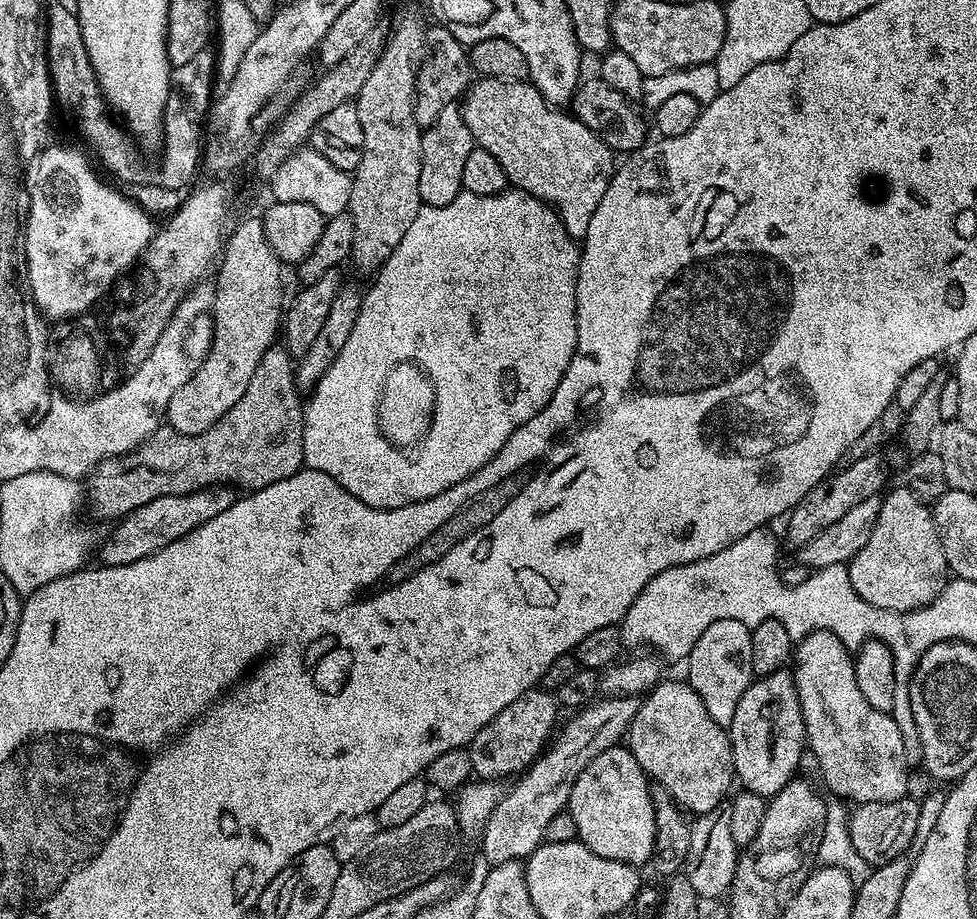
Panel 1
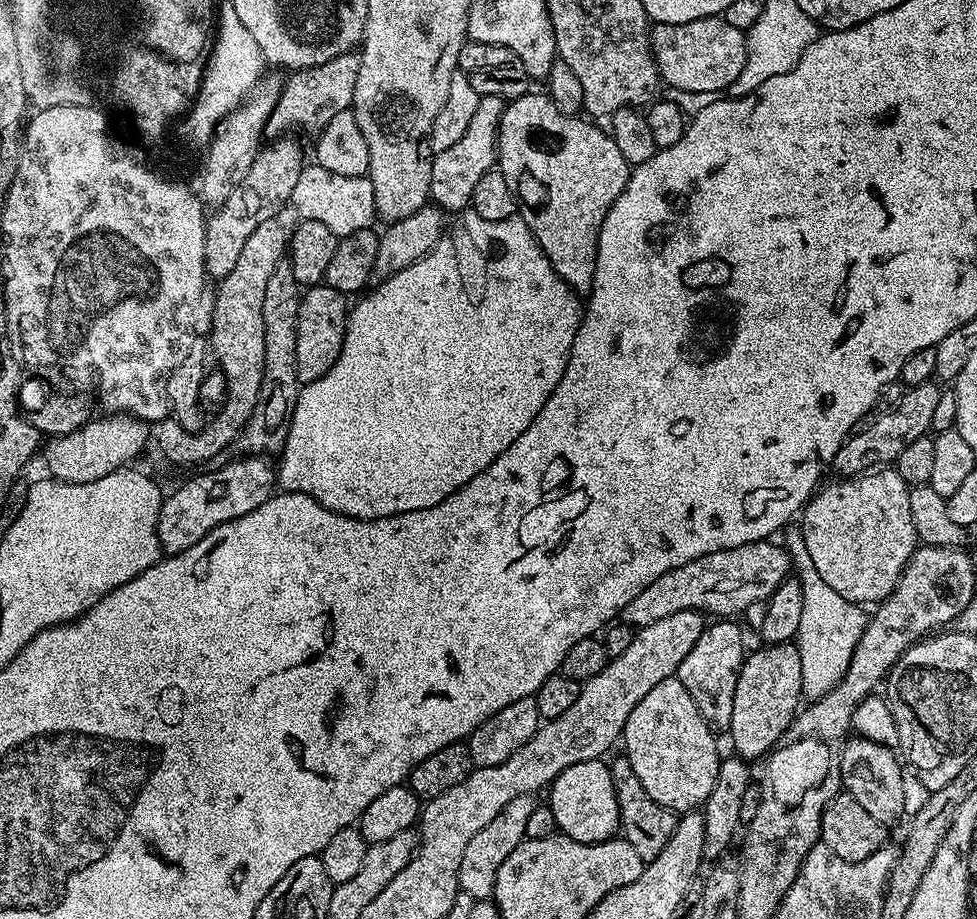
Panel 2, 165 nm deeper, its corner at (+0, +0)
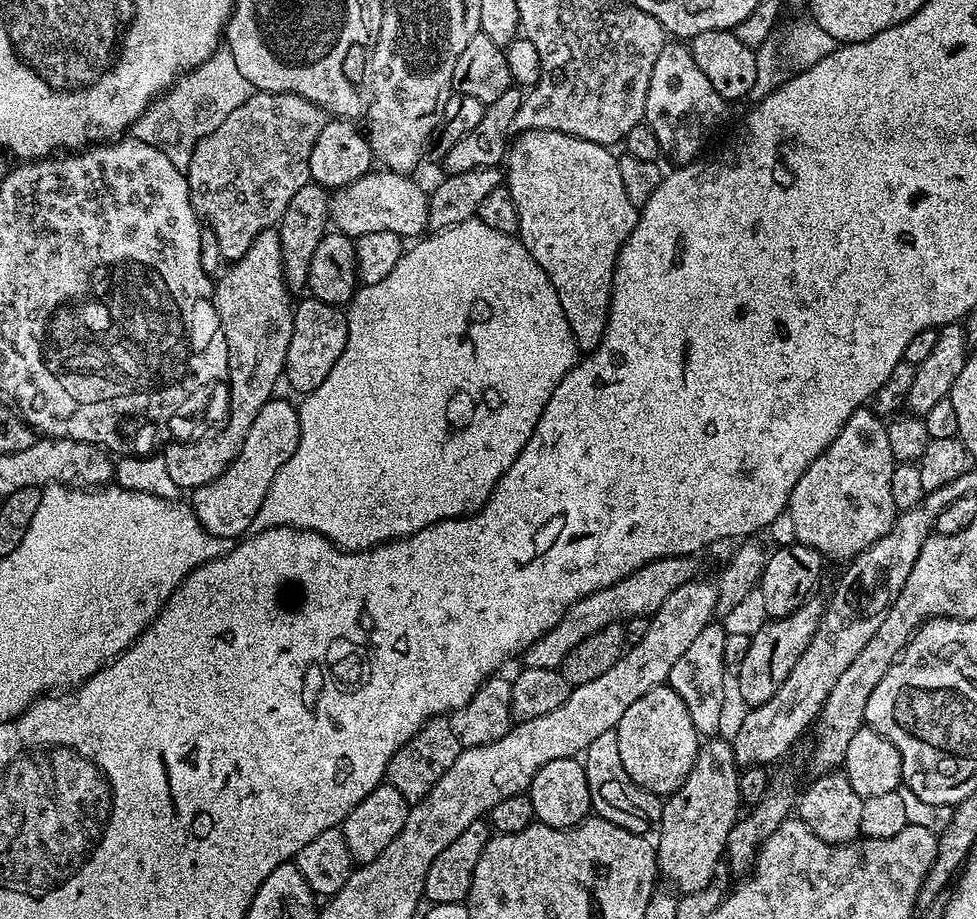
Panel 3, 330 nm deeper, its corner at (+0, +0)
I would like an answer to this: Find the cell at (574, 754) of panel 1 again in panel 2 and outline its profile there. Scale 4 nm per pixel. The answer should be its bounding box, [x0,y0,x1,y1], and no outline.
[458,795,538,901]

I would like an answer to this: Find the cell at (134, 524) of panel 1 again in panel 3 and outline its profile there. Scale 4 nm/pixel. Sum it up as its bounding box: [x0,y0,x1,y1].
[190,398,300,542]

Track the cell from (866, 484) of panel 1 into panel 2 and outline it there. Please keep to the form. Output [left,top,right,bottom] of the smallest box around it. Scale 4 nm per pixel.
[831,382,941,478]

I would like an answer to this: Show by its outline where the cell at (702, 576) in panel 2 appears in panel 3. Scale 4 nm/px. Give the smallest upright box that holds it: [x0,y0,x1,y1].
[522,556,698,669]

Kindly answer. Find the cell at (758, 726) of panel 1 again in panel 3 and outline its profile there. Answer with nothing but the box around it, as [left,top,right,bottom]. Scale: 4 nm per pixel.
[734,598,824,706]

